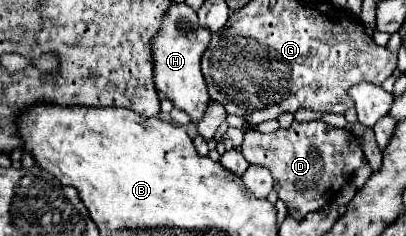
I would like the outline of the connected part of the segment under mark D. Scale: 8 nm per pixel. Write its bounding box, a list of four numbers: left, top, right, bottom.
[241,121,369,219]

